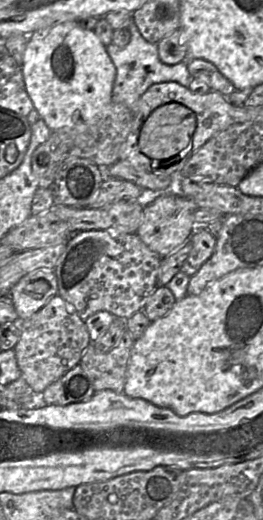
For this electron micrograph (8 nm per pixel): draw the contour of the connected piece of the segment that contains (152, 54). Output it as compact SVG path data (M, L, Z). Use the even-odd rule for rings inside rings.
M132 17L128 29L131 38L124 48L119 48L114 44L110 44L106 46L106 50L116 67L112 101L124 104L135 116L138 112L141 96L151 85L161 82L177 82L182 86L188 87L192 76L184 61L171 65L163 63L158 55L157 44L148 42L140 34L135 23L132 21Z

